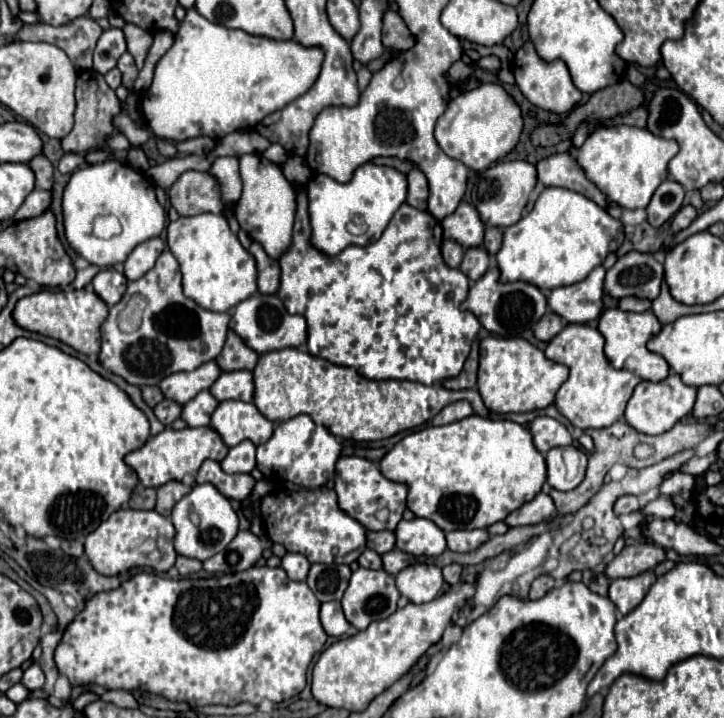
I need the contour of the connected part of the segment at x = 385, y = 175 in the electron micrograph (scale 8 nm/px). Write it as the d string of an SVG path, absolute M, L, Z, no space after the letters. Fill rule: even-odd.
M374 163L360 165L350 183L338 183L328 175L314 175L308 181L308 195L310 195L308 213L312 221L312 245L316 245L316 249L328 255L336 255L348 245L368 245L376 241L388 227L388 221L392 219L396 209L406 201L406 193L408 193L408 179L404 173L400 173L394 167Z

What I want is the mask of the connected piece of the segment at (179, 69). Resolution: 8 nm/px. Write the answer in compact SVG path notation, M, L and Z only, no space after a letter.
M192 7L186 11L184 21L180 23L178 33L174 35L174 45L158 61L152 85L140 95L144 121L154 131L154 135L162 139L188 141L206 135L220 141L228 133L252 129L266 115L280 111L284 105L304 95L316 83L322 61L322 47L304 47L294 39L278 41L260 35L250 35L242 29L228 29L224 25L210 23Z

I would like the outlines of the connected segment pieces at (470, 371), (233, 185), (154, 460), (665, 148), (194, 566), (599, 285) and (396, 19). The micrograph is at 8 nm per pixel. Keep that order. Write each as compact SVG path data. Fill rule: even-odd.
M474 345L462 373L458 377L444 379L442 385L446 389L470 389L470 387L476 387L476 375L478 375L478 347Z
M216 157L208 173L218 181L222 203L236 203L242 193L242 179L238 173L238 157Z
M166 427L156 437L150 437L144 447L128 453L124 461L138 473L138 479L146 487L160 487L168 481L182 481L184 475L196 475L202 461L214 459L222 461L228 455L228 447L214 431L212 427L186 427L182 431L176 431L172 427Z
M630 125L600 127L584 141L582 149L576 151L580 167L592 177L592 183L622 209L644 209L648 207L652 193L660 183L668 179L668 163L678 153L678 143L662 139L648 129Z
M178 557L176 559L176 569L178 569L178 573L182 577L186 577L186 575L192 575L192 573L200 571L202 569L202 561L190 559L190 557Z
M596 267L584 281L552 289L550 309L568 323L596 321L604 309L604 273L604 267Z
M392 9L384 11L382 27L384 27L384 37L382 37L384 47L404 51L404 49L410 49L414 45L414 39L408 33L408 27L404 25L402 17L396 11L392 11Z

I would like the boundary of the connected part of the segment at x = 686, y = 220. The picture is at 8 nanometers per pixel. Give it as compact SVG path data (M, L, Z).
M686 205L686 207L682 207L676 215L674 215L674 219L672 219L672 223L670 223L670 229L672 229L672 233L678 233L678 231L682 231L682 229L686 229L694 219L696 219L696 209L692 207L692 205Z

